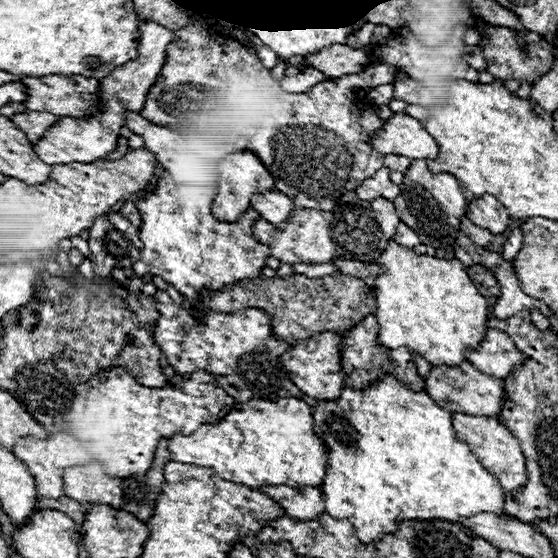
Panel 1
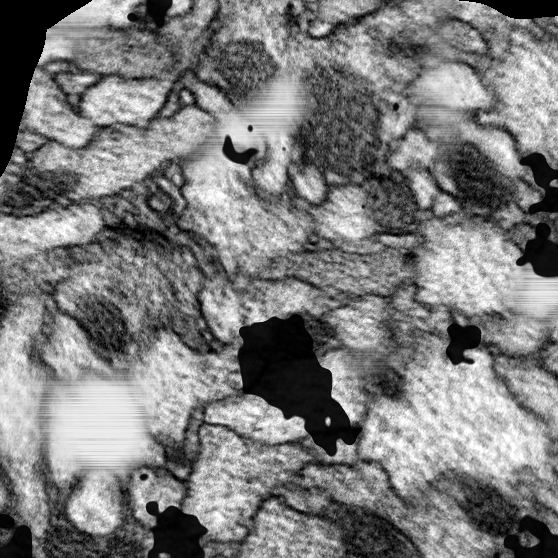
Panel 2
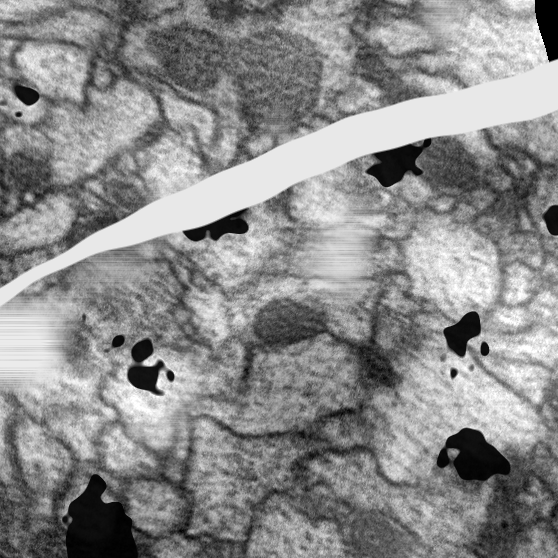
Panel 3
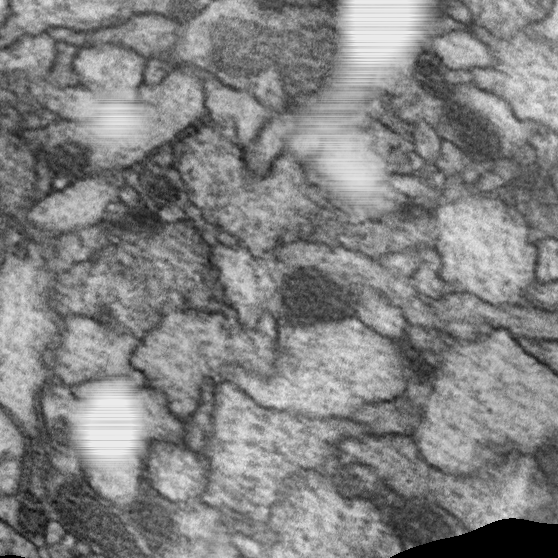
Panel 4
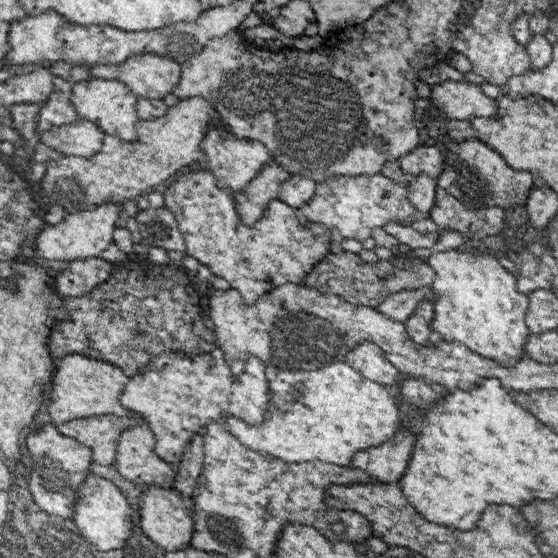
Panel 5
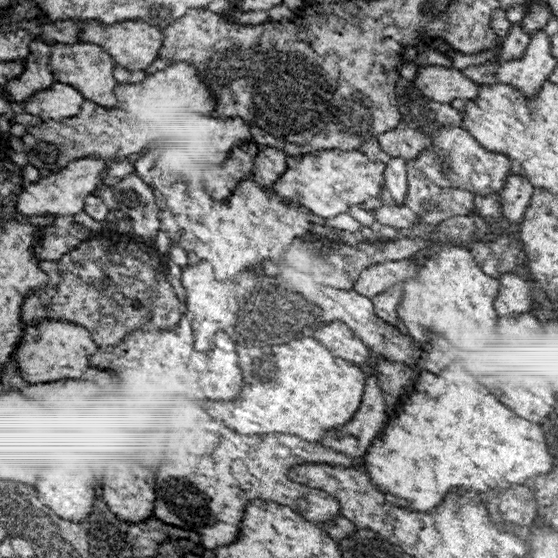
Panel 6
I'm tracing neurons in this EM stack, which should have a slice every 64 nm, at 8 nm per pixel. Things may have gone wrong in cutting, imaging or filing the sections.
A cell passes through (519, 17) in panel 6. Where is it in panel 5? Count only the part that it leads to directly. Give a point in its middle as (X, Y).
(539, 24)

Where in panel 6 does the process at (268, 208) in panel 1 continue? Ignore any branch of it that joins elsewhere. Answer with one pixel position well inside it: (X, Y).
(272, 162)

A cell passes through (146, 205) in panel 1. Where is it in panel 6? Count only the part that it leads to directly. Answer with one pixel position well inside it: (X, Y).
(251, 228)

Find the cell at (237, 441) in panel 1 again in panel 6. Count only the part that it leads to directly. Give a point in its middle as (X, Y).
(302, 391)

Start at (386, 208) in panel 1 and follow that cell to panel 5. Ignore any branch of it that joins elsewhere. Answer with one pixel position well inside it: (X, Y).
(422, 194)

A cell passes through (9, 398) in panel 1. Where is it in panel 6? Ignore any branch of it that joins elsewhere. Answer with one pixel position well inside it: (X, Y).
(52, 351)

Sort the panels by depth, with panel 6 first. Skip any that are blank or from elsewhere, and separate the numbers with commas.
6, 5, 4, 3, 2, 1

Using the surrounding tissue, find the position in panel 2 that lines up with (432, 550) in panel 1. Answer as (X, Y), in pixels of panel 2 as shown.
(474, 508)

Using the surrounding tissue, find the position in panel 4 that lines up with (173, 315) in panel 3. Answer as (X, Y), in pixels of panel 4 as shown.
(200, 276)

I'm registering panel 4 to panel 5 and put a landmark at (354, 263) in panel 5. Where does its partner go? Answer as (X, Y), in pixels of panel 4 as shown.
(363, 218)

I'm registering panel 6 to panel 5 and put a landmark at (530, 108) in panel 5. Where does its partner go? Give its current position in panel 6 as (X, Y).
(506, 91)

